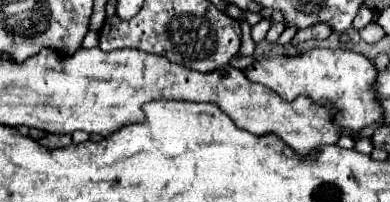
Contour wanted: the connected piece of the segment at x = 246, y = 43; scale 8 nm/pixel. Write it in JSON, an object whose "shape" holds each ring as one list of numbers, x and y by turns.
{"shape":[[242,23,242,31,244,31,244,37,242,37,242,47,238,51,238,57,250,57,254,53,254,41,250,39,250,25]]}

